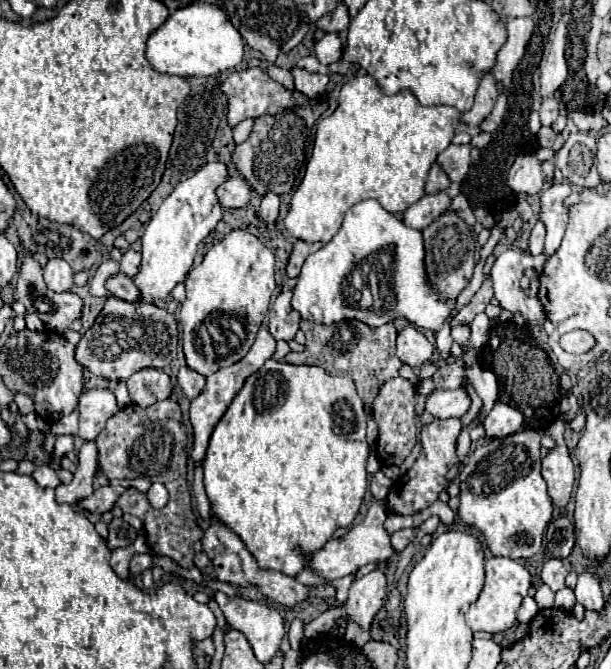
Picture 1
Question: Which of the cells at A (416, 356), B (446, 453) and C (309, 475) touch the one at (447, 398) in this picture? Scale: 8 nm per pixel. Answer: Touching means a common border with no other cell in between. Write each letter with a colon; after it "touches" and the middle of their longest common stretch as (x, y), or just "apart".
A: apart
B: touches (447, 417)
C: apart

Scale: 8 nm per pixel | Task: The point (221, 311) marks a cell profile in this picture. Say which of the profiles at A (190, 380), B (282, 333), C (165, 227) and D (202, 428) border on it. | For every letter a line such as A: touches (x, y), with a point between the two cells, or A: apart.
A: touches (196, 370)
B: touches (267, 311)
C: touches (188, 273)
D: touches (239, 359)

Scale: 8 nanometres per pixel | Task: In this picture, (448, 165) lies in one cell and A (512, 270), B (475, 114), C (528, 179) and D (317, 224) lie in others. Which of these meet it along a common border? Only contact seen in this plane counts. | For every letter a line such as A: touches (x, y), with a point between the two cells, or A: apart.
A: apart
B: apart
C: apart
D: touches (442, 151)

